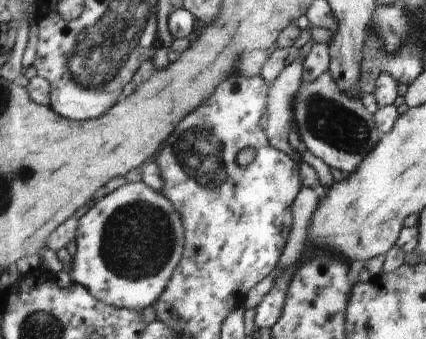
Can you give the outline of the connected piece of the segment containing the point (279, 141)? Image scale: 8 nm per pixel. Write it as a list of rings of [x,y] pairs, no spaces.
[[[295,52],[295,60],[276,77],[271,84],[268,95],[267,124],[264,127],[272,147],[288,156],[294,154],[294,150],[288,143],[288,134],[294,128],[293,102],[294,95],[299,91],[301,78],[304,74],[303,60],[299,58],[299,52]]]

